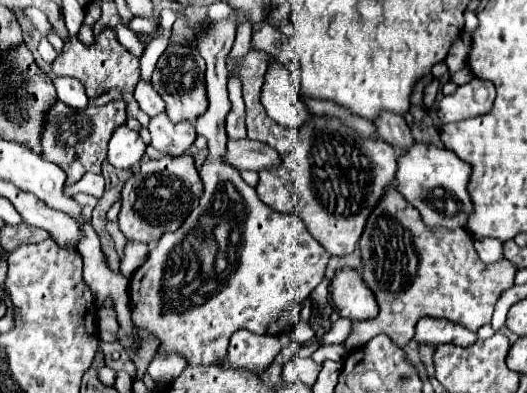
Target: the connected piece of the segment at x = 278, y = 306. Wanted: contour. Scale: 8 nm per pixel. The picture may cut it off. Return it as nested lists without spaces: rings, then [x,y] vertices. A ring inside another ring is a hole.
[[[228,18],[228,20],[218,20],[212,24],[212,28],[208,30],[208,34],[200,40],[198,44],[198,52],[202,54],[202,58],[206,60],[206,90],[208,90],[208,100],[210,100],[210,106],[208,110],[202,114],[202,118],[196,120],[196,132],[202,134],[206,140],[208,140],[208,156],[204,160],[204,164],[200,166],[200,178],[202,178],[202,184],[204,184],[204,194],[200,196],[200,204],[198,208],[192,210],[192,214],[186,218],[186,222],[176,230],[176,232],[170,232],[170,234],[164,234],[158,244],[152,246],[146,262],[132,274],[130,278],[130,312],[132,312],[132,320],[138,328],[142,328],[144,332],[152,334],[158,338],[158,354],[178,354],[178,356],[184,356],[188,366],[228,366],[228,360],[226,360],[226,352],[228,352],[228,340],[232,336],[234,330],[238,328],[245,328],[256,334],[270,334],[270,336],[276,336],[276,334],[282,334],[288,330],[288,314],[292,314],[292,328],[294,324],[298,322],[298,306],[300,302],[310,296],[310,292],[324,280],[324,272],[326,272],[326,264],[328,264],[328,258],[330,254],[306,232],[306,226],[302,226],[304,222],[294,216],[294,214],[280,214],[276,210],[272,210],[270,206],[266,206],[258,196],[256,196],[256,190],[252,186],[248,186],[242,178],[240,178],[240,172],[234,170],[234,166],[230,166],[226,160],[224,160],[224,152],[226,152],[226,128],[224,128],[224,120],[226,120],[226,114],[230,112],[230,100],[228,100],[228,90],[226,90],[226,80],[228,80],[228,68],[226,68],[226,54],[230,52],[232,48],[232,42],[234,42],[234,36],[236,36],[236,26],[238,26],[240,18]]]

